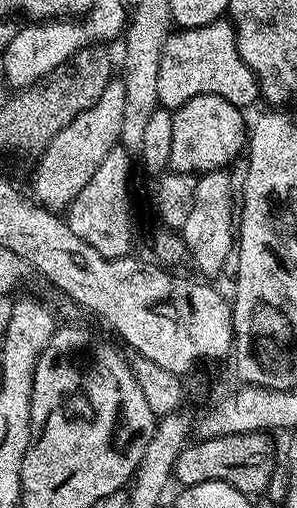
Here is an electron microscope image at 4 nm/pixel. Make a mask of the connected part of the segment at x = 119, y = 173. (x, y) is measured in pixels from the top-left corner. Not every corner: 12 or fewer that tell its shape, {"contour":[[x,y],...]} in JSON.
{"contour":[[106,152],[66,211],[70,232],[106,258],[132,246],[133,155]]}

